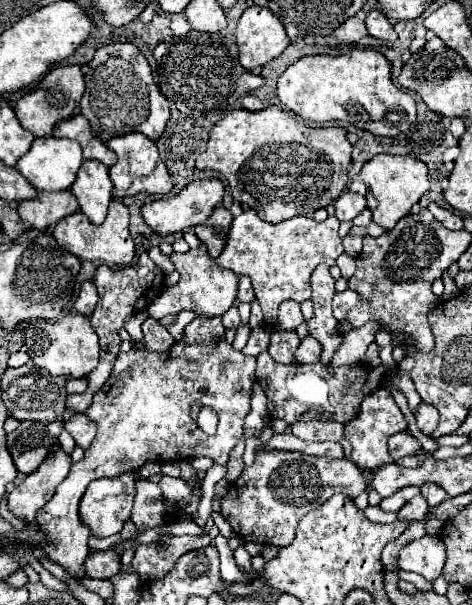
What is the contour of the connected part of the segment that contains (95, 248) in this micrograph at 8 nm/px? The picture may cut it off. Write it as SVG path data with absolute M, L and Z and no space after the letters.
M119 199L111 201L107 219L101 225L89 223L89 219L81 211L77 211L77 213L61 219L61 223L55 225L51 235L55 237L55 241L61 249L69 251L71 255L75 255L79 259L105 261L109 265L125 267L125 265L131 265L133 257L135 257L135 245L133 245L133 239L129 235L129 211Z

